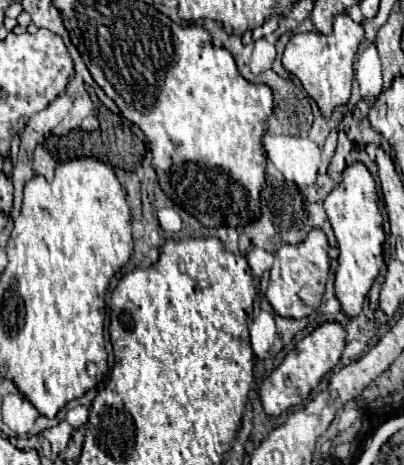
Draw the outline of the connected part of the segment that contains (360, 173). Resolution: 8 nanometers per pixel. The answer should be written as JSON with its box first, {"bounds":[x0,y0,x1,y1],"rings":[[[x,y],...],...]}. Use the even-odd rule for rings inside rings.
{"bounds":[324,164,384,316],"rings":[[[350,164],[342,172],[342,182],[328,194],[324,200],[328,220],[332,222],[336,240],[338,240],[338,270],[336,270],[336,296],[342,304],[346,316],[358,316],[362,312],[362,304],[374,278],[380,272],[384,262],[382,258],[382,244],[384,244],[384,230],[382,230],[382,214],[378,208],[378,194],[376,182],[370,170],[362,164]]]}

